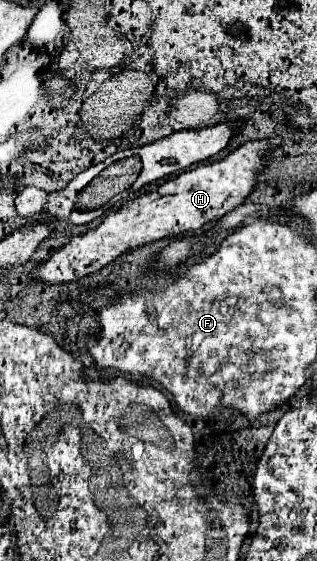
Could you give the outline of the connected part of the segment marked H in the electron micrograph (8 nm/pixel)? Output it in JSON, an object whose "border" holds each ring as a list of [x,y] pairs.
{"border":[[[273,138],[271,142],[247,142],[245,146],[239,146],[219,162],[201,164],[193,170],[185,170],[179,176],[161,184],[157,190],[141,194],[135,200],[129,200],[119,212],[109,214],[101,226],[89,230],[87,234],[71,238],[71,242],[57,250],[45,264],[33,268],[33,280],[41,280],[47,284],[77,280],[97,272],[129,248],[165,236],[175,236],[185,230],[199,230],[209,222],[217,222],[221,216],[231,212],[237,204],[241,204],[247,198],[247,194],[255,186],[255,170],[261,168],[259,160],[263,152],[279,144],[279,138]]]}

